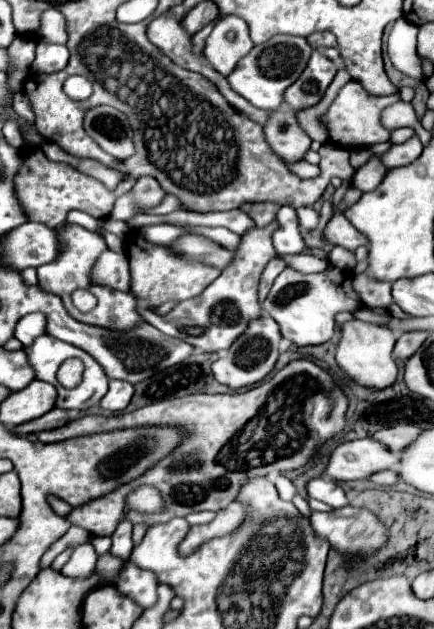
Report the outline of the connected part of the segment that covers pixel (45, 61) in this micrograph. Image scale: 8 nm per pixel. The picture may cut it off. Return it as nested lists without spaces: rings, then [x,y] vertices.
[[[38,43],[36,47],[36,59],[32,63],[34,73],[56,73],[62,71],[68,63],[68,49],[66,45],[50,45],[50,43]]]

